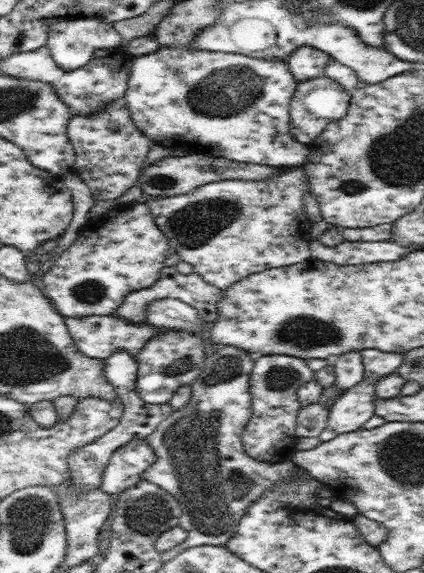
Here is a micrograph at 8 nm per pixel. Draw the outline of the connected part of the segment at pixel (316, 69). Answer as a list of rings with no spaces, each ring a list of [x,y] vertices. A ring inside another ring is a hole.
[[[302,47],[293,51],[286,63],[299,83],[322,75],[331,58],[314,47]]]

